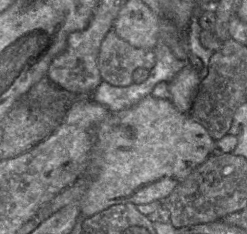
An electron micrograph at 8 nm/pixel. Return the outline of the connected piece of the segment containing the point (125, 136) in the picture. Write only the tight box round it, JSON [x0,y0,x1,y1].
[81,95,214,217]

